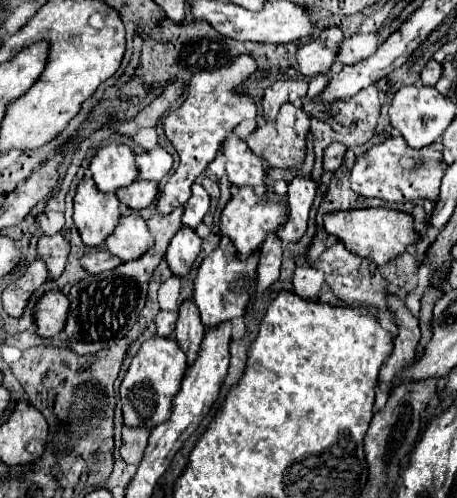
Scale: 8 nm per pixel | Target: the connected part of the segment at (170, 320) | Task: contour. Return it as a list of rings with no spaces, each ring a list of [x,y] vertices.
[[[159,311],[155,317],[157,335],[171,337],[175,333],[175,321],[177,321],[177,311]]]

